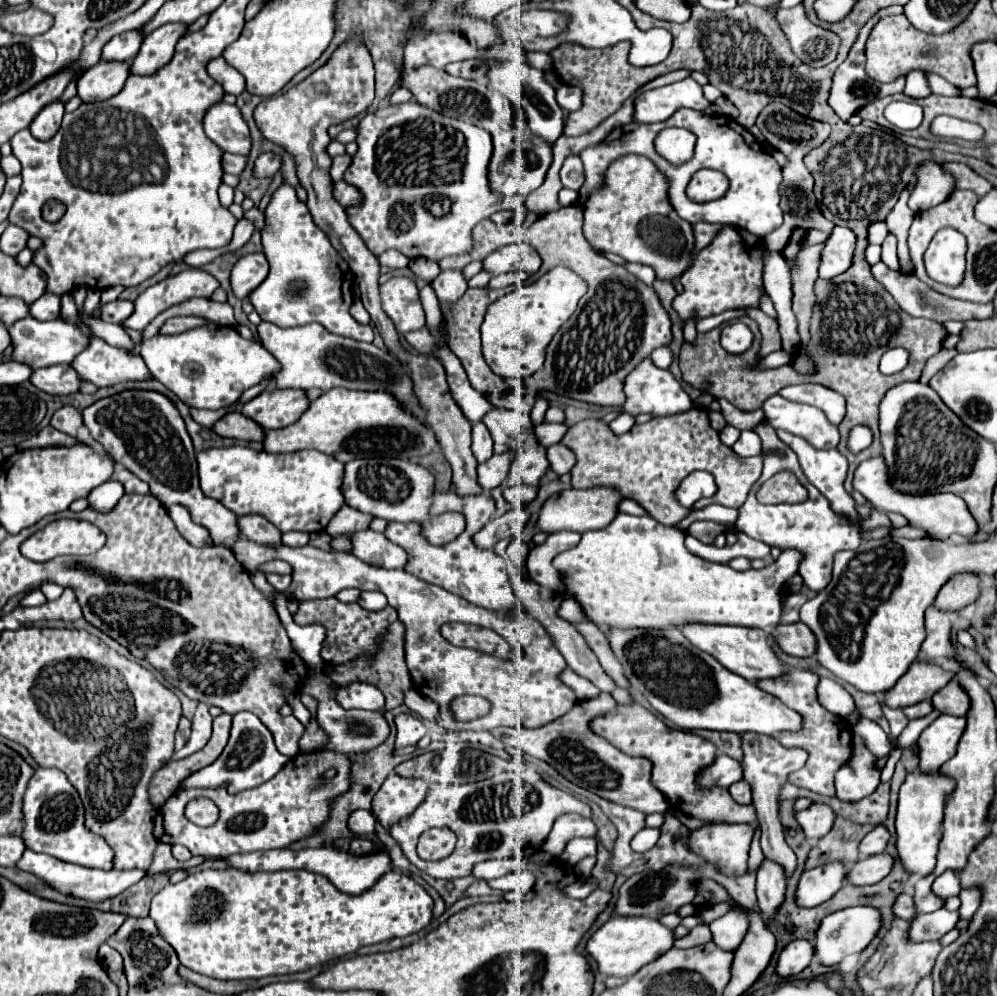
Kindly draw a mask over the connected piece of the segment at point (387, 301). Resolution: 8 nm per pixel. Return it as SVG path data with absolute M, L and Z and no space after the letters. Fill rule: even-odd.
M406 276L390 278L380 286L380 298L382 298L382 310L394 322L398 334L404 336L426 324L414 280Z

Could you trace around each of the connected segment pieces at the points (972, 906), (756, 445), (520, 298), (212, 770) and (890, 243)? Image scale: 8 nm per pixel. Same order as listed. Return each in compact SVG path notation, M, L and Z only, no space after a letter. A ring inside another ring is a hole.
M976 888L962 890L962 892L960 892L960 900L962 900L960 910L958 910L960 920L970 920L972 914L976 912L978 904L980 904L980 890L976 890Z
M752 430L742 432L742 436L738 438L738 442L732 446L732 450L734 450L738 456L742 456L742 458L760 454L760 452L762 452L762 446L760 446L760 438L758 438L758 434L752 432Z
M552 268L540 280L520 286L490 304L482 322L482 352L488 366L504 378L528 378L544 364L544 352L558 328L572 316L586 284L568 268Z
M238 712L232 720L232 732L230 740L224 748L224 752L206 768L190 774L184 778L178 786L178 790L190 790L190 788L220 788L228 784L228 792L236 794L248 788L256 788L270 780L276 772L282 770L282 766L288 762L286 756L282 756L272 740L270 730L260 722L258 716L252 712Z
M890 234L884 244L882 244L882 262L890 268L890 270L900 270L898 264L898 256L896 256L896 236Z

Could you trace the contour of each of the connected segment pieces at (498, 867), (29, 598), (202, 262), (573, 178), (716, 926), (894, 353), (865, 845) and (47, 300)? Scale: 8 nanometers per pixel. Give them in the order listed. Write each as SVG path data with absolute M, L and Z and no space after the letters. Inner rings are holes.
M484 860L484 862L478 862L472 870L472 876L482 880L500 878L504 874L506 874L506 860Z
M34 590L34 592L26 594L20 604L22 606L42 606L42 604L46 604L46 596L40 590Z
M196 250L196 252L188 252L188 256L184 256L184 264L188 266L206 266L208 262L212 262L216 256L224 254L226 250Z
M568 156L564 160L564 166L560 170L560 178L562 178L562 184L564 188L572 188L572 190L580 190L582 182L584 182L584 176L582 176L582 160L578 156Z
M730 910L728 914L724 914L722 918L718 918L710 924L712 942L718 948L724 948L724 950L730 950L730 952L738 948L746 930L748 930L748 920L738 910Z
M892 348L888 350L879 363L879 370L884 375L890 375L898 372L908 364L910 352L906 348Z
M882 824L876 826L872 832L868 832L868 834L862 838L862 842L860 842L860 846L858 846L860 856L874 856L874 854L884 852L888 838L890 838L890 834L886 832L886 828L884 828Z
M44 294L34 304L30 304L30 316L44 322L44 320L56 320L60 314L60 296L56 294Z

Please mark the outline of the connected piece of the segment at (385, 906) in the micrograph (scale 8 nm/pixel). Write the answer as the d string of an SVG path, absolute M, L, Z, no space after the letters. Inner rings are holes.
M208 868L190 874L178 884L164 886L152 898L148 916L156 922L158 934L176 950L180 964L204 976L242 980L310 970L332 958L354 954L362 946L416 934L432 920L432 898L420 884L398 870L384 874L374 888L366 890L364 894L350 896L336 890L326 876L308 870L244 874L234 868Z

